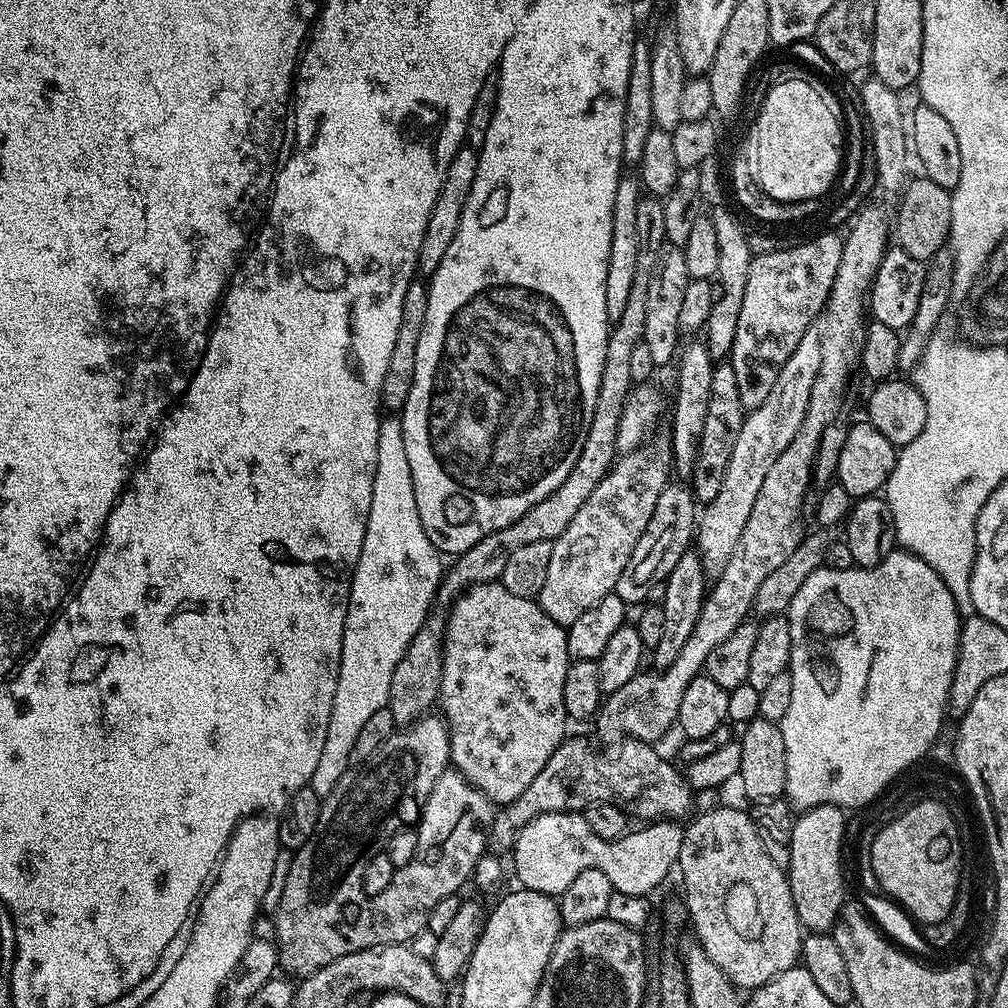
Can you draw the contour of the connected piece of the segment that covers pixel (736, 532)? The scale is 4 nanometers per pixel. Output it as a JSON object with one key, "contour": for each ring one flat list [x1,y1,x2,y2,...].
{"contour":[[811,327,806,334,802,334,802,342,798,342,794,354,786,358,778,374,778,382,774,382,766,402,745,415,742,430,738,430,738,442,734,442,734,451,730,454,730,466,726,466,726,478,722,478,722,490,718,490,716,497,703,505,698,516,694,548,700,553,705,577,715,578,722,574,722,570,726,570,726,562,730,562,730,554,734,554,734,546,738,546,738,538,750,518,754,501,758,499,758,490,762,490,762,481,770,471,770,466,778,462,778,454,782,454,790,442,794,442,794,434,798,434,798,426,802,426,802,418,806,418,810,390,814,390,818,366,821,364,820,334,815,327]]}

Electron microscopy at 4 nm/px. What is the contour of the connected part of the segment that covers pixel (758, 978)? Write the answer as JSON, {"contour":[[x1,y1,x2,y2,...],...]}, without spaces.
{"contour":[[714,807,701,811,692,825,684,828,678,872,684,879,682,903,687,919,696,927,695,939,706,950,710,962,726,974,737,989,755,990,769,984,778,974,797,967,800,960,802,925,794,910,794,898,790,894,785,869,779,868,766,854,758,838,751,815,740,808]]}

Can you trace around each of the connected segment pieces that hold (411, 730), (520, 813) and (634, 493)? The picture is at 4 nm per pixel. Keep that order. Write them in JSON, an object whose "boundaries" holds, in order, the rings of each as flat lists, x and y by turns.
{"boundaries":[[[429,714,421,716,413,724,401,727,393,732,390,738,386,738,386,742,382,742,380,749,370,759,365,760,362,764,349,767,348,772,342,774,338,786,334,786,332,793,323,797,318,826,310,838,310,842,306,842,306,846,295,849,293,856,296,857,293,858,292,865,289,866,288,873,284,876,284,889,281,890,280,901,276,904,276,936,274,935,274,943,280,953,279,967,281,969,285,968,286,971,293,972,293,974,288,973,293,977,303,978,309,976,312,972,317,972,322,966,326,966,346,954,354,954,358,950,366,950,379,944,401,943,400,939,396,937,396,932,388,932,388,928,382,928,382,925,376,922,376,916,372,916,372,908,368,908,366,896,362,890,362,874,366,874,366,862,370,862,370,858,374,858,374,854,387,841,388,837,393,836,399,828,419,821,420,810,424,801,427,800,430,790,434,790,438,778,446,771,449,764,450,738,448,737,448,726,444,723,443,715,436,714,435,716,435,714]],[[565,738,524,793,493,815,488,848,496,854,511,853,519,832,532,819,551,812,579,813,593,800,609,800,629,817,636,819,637,816,640,822,679,821,680,816,693,811,694,791,680,768,676,769,666,757,659,756,649,741,628,738,621,744,624,745,620,752,608,757,599,756,584,740]],[[645,446,636,449,635,452,623,453,613,463,611,470,602,478,602,482,598,482,598,486,594,486,594,494,590,494,590,498,586,498,586,502,582,502,582,510,578,510,578,514,574,514,570,526,566,526,564,533,552,541,550,567,546,570,546,582,542,582,538,603,543,612,550,614,550,618,554,618,554,622,565,626,578,622,579,616,586,614,586,610,590,610,590,606,594,606,594,602,602,602,602,598,606,598,606,594,616,591,618,578,622,578,622,570,626,570,626,562,630,562,630,554,634,554,634,546,638,546,638,538,642,538,642,530,646,530,646,522,650,522,650,514,654,514,654,506,658,506,658,494,662,494,662,490,670,483,670,473,673,468,671,447,651,448,651,446]]]}

